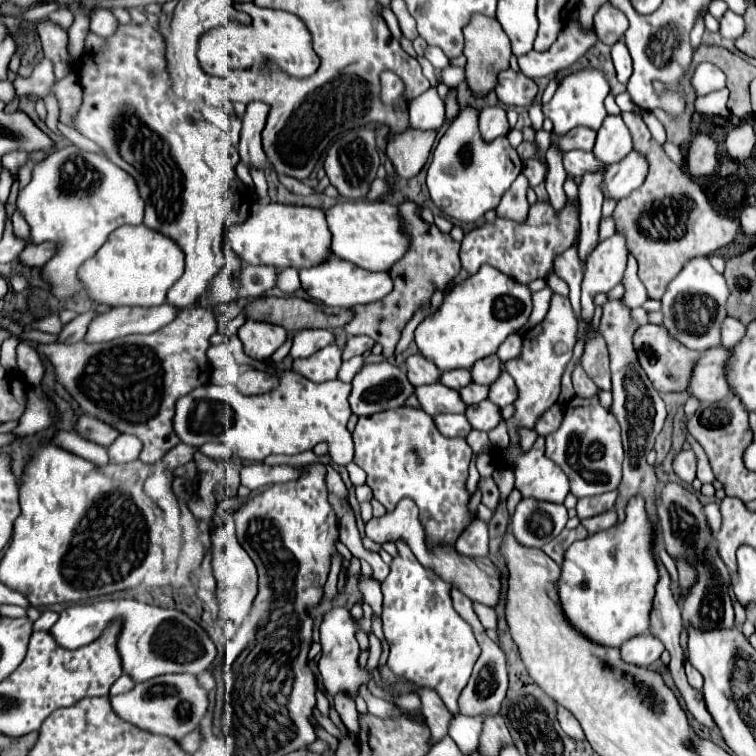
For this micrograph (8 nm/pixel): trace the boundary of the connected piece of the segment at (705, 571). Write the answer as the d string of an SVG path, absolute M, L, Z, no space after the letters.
M667 483L661 489L657 515L659 515L661 537L663 537L667 553L671 557L683 555L699 571L699 581L691 587L687 601L681 605L681 615L685 621L683 631L681 631L681 647L683 647L683 653L687 659L687 629L689 627L699 627L699 631L731 629L733 627L733 603L727 593L727 587L731 583L731 573L723 565L723 559L717 553L715 537L711 535L705 515L703 515L703 505L699 503L699 499L693 491L685 489L679 483Z

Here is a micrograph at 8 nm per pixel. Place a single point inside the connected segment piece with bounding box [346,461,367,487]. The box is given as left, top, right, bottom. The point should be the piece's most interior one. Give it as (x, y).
(357, 476)

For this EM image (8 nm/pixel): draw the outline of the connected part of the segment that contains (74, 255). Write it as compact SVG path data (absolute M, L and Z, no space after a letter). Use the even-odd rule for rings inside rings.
M75 145L53 151L47 159L43 159L41 163L37 163L33 167L31 181L17 195L17 211L21 213L21 217L27 221L29 229L31 229L31 243L51 241L57 247L55 255L41 269L41 279L51 285L51 293L57 299L73 299L83 289L83 285L79 281L79 275L77 275L81 263L85 263L91 255L95 255L95 251L101 247L101 243L107 241L107 237L117 227L121 227L121 225L141 225L143 223L143 199L139 197L135 179L127 171L123 171L121 167L115 167L115 163L111 163L105 155L87 153L87 151L81 151ZM69 157L71 159L81 157L83 163L85 163L83 175L79 179L69 175L67 169L65 169L67 167L65 163L69 161Z

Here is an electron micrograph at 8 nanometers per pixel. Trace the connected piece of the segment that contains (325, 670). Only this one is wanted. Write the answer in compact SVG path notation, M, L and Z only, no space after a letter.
M363 603L362 609L364 610L363 619L355 619L343 607L331 609L323 619L325 627L321 627L321 647L323 647L323 651L321 651L321 659L319 659L319 671L321 671L321 677L323 677L323 685L325 685L325 689L331 697L345 693L351 699L355 699L359 695L361 687L369 683L369 675L367 675L365 667L359 667L359 643L357 643L355 635L357 635L359 629L363 629L365 633L371 633L373 612L367 603Z

